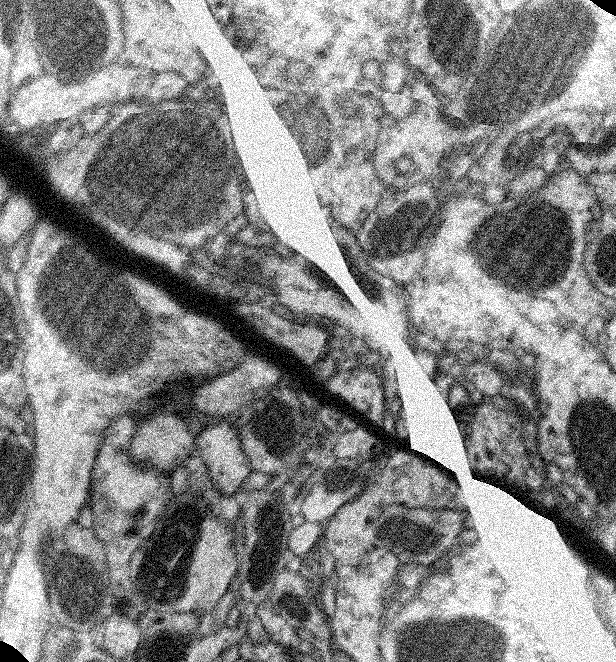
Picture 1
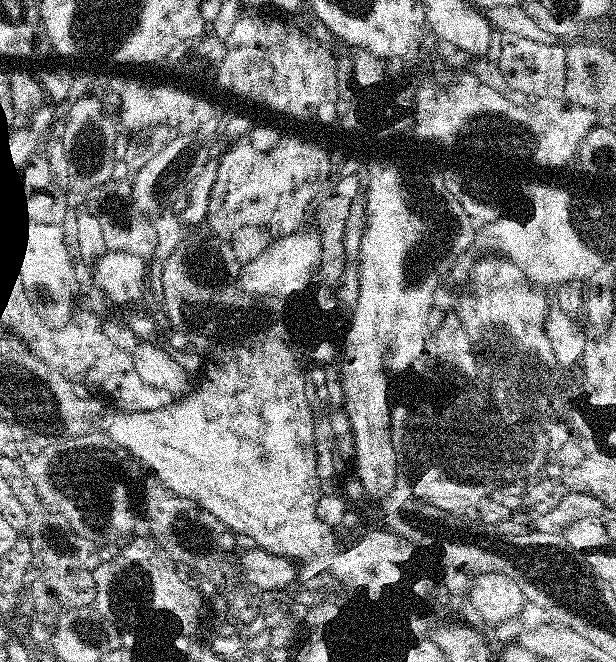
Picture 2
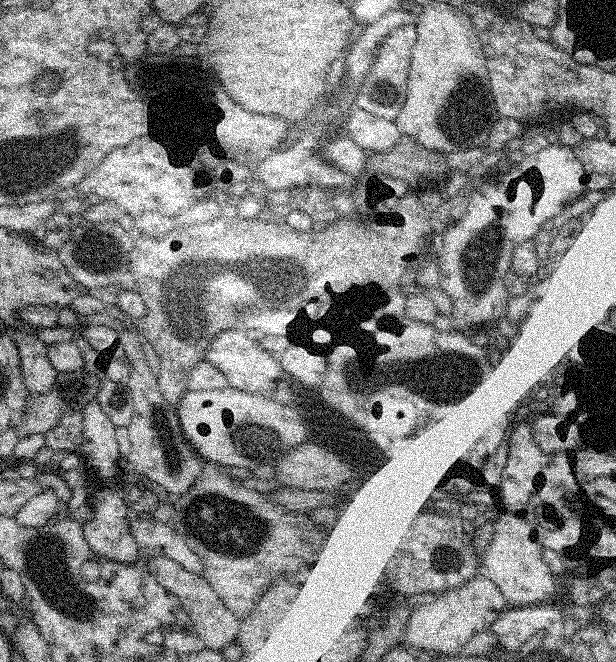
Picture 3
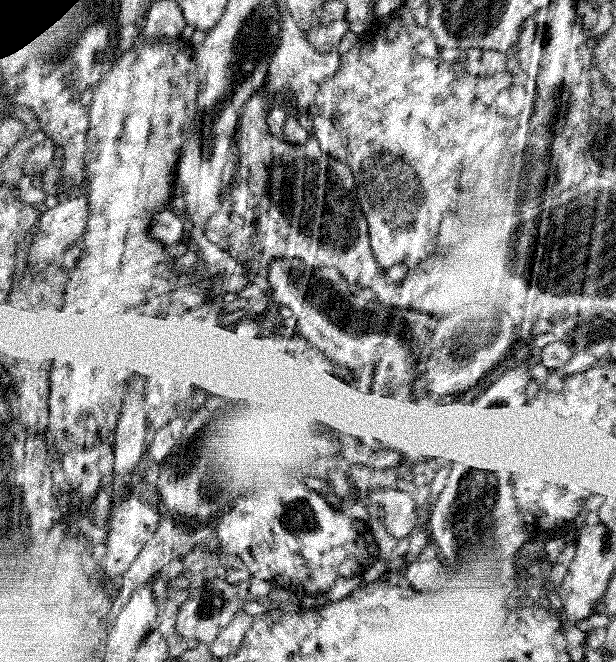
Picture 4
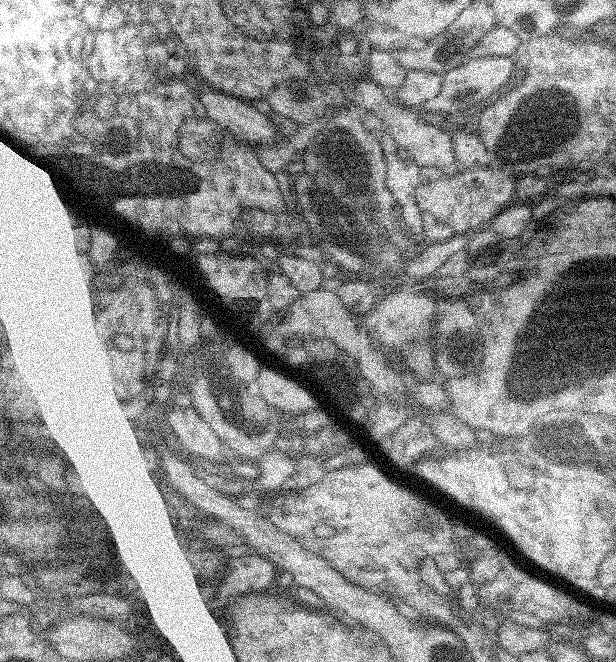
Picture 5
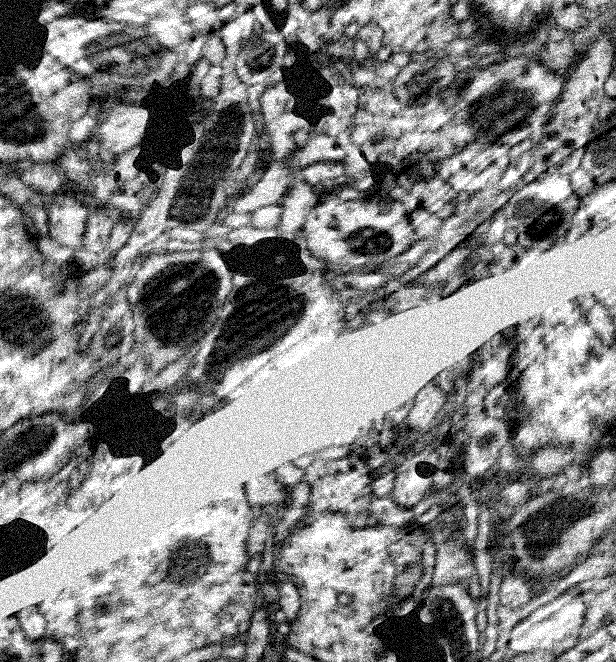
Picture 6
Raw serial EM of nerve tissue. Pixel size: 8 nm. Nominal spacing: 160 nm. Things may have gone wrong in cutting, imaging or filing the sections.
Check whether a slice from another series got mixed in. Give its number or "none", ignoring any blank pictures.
3

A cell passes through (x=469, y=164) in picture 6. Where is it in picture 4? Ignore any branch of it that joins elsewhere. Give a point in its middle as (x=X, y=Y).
(x=226, y=642)

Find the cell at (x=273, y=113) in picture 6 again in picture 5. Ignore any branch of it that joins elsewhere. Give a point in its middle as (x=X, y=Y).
(x=243, y=121)

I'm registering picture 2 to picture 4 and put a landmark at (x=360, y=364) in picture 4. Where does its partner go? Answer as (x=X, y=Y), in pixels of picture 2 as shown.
(x=401, y=230)

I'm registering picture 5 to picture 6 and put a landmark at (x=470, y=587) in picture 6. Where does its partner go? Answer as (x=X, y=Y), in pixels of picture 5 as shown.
(x=192, y=554)

